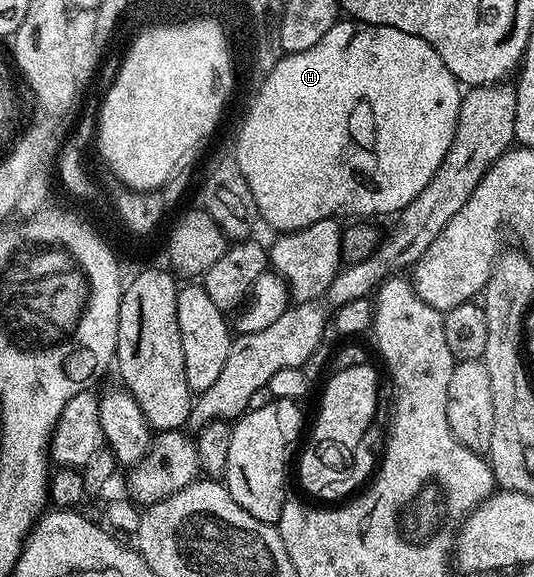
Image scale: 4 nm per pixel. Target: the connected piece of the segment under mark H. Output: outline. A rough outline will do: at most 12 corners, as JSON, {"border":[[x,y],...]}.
{"border":[[354,18],[280,55],[233,159],[262,223],[403,211],[461,85]]}

